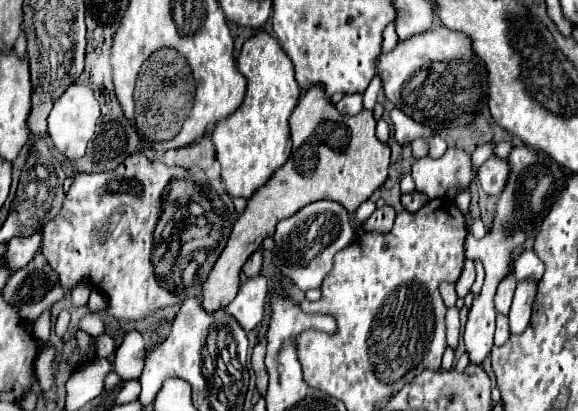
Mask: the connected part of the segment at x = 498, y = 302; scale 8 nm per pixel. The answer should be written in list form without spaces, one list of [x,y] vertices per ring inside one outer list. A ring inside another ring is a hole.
[[[509,275],[505,281],[501,281],[501,285],[497,287],[497,295],[495,295],[495,309],[503,315],[509,313],[511,301],[513,301],[513,291],[517,287],[517,279],[515,275]]]

